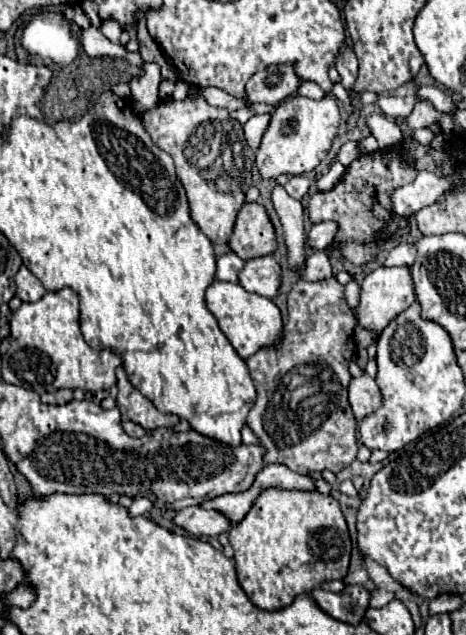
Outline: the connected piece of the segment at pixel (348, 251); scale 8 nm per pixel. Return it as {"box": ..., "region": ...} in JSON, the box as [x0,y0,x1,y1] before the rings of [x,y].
{"box":[310,148,416,266],"region":[[[386,148],[378,150],[370,156],[360,156],[354,160],[340,184],[336,184],[334,190],[330,192],[318,192],[310,198],[310,220],[312,222],[324,222],[324,220],[334,220],[338,222],[340,230],[338,236],[344,246],[342,252],[344,256],[362,266],[366,264],[372,256],[376,256],[376,250],[380,248],[380,242],[376,242],[376,234],[386,226],[386,222],[392,216],[392,204],[390,204],[390,190],[402,184],[408,184],[416,178],[416,170],[412,164],[406,164],[398,148]]]}

